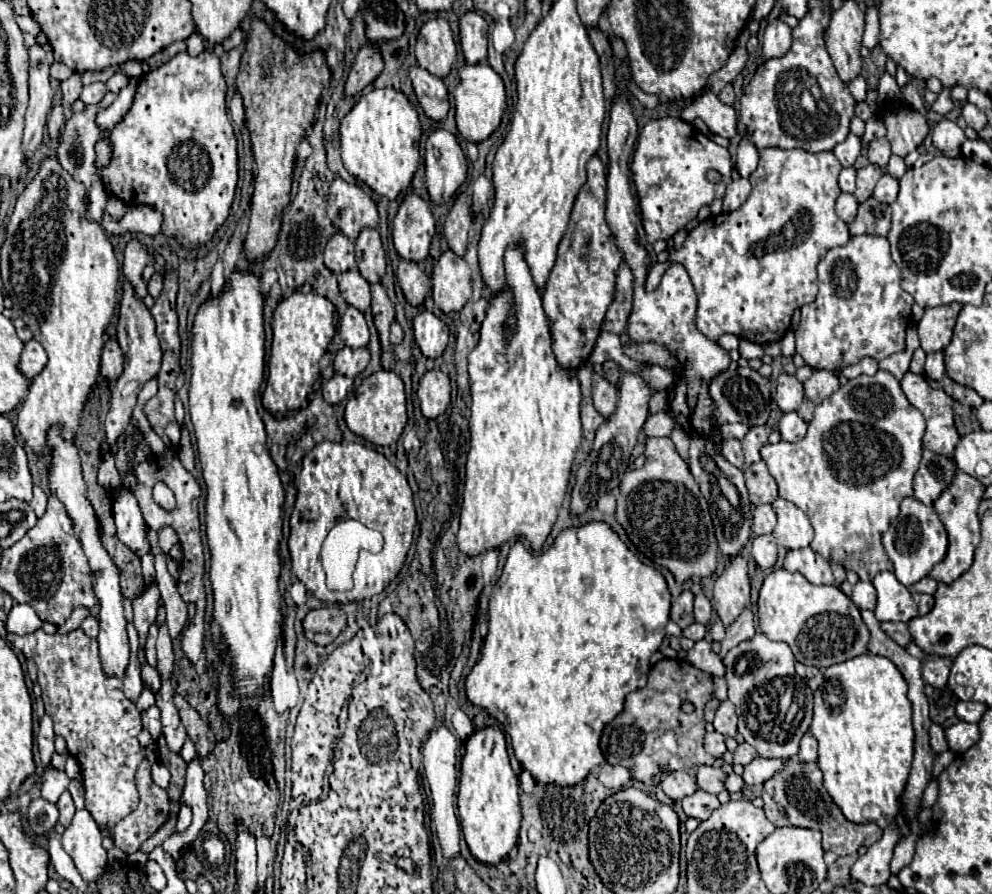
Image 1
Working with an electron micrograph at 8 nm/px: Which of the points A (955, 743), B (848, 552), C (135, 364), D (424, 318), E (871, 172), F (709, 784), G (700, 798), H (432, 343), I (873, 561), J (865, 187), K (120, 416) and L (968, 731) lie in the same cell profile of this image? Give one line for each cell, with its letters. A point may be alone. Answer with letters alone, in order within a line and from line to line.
A L
B I
C K
D H
E J
F
G

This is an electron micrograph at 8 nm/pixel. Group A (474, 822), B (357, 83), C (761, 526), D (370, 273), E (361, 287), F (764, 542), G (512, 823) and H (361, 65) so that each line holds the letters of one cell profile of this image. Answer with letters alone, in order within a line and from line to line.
A G
B H
C
D
E
F

